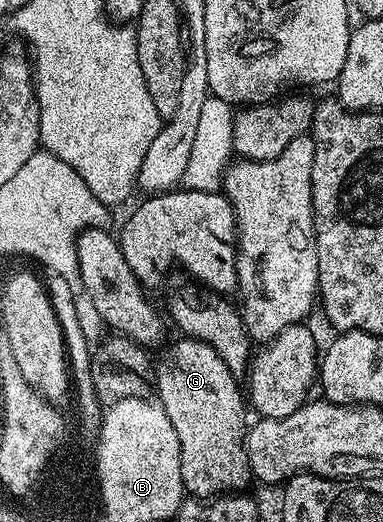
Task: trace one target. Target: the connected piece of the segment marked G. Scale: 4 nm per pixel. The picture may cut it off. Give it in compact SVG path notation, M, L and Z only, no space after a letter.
M183 336L182 341L178 341L175 345L170 345L166 349L166 354L156 361L156 399L164 407L164 411L168 415L168 419L172 419L172 427L176 431L176 439L180 439L180 475L182 476L182 488L187 494L193 495L198 499L209 499L219 495L233 495L239 491L245 490L246 484L251 484L252 474L250 472L250 464L248 463L248 455L246 454L246 431L248 428L248 420L246 421L246 413L248 414L248 405L244 400L244 393L238 390L239 378L230 370L228 363L224 363L224 359L220 359L220 355L216 355L216 351L208 343L199 341L197 337Z

